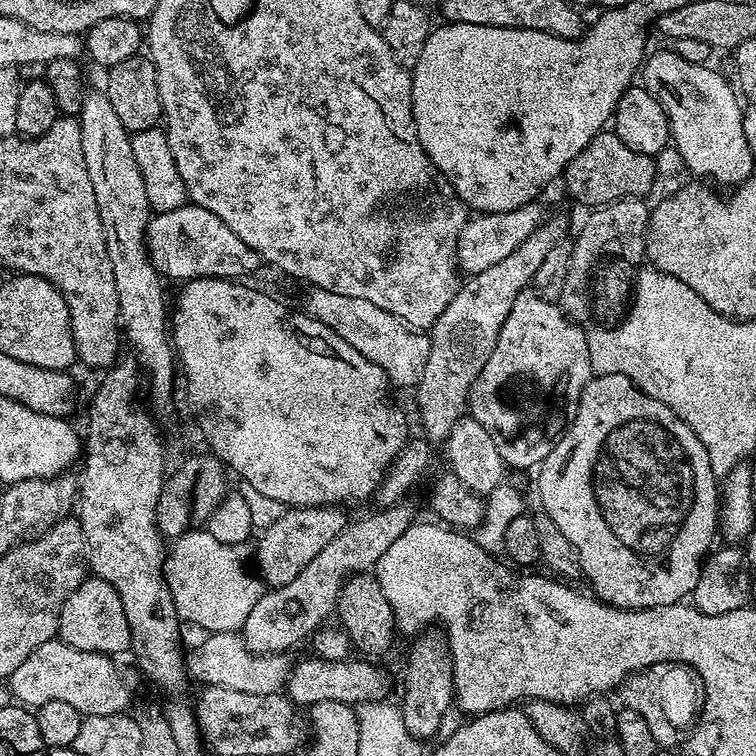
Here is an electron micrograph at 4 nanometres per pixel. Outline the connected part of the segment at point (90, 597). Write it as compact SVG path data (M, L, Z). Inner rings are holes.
M95 578L84 579L80 586L65 600L61 608L59 639L74 650L100 652L115 657L116 652L127 653L132 646L130 626L126 622L126 610L122 610L122 598L110 582Z

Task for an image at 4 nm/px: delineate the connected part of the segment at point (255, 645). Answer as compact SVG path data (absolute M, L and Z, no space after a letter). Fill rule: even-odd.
M401 502L391 506L384 506L379 509L373 516L368 516L365 520L360 520L357 524L349 523L345 526L338 538L334 538L329 544L319 552L316 557L306 565L306 570L302 570L302 574L298 574L298 578L294 578L291 582L286 582L286 586L264 590L261 598L254 605L254 610L246 617L246 622L242 629L242 635L246 646L258 656L275 656L277 654L287 653L287 648L292 648L295 644L300 644L309 639L325 623L324 620L328 615L330 617L336 611L336 600L339 598L339 592L343 588L351 576L356 573L367 573L369 570L375 569L376 563L382 558L382 554L386 554L387 548L398 538L402 538L402 534L406 534L406 530L417 519L416 512L408 505L408 502Z

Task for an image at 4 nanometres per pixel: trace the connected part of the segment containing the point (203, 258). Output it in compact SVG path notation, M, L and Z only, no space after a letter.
M185 202L173 212L157 212L148 222L146 241L152 264L169 281L187 282L198 278L248 278L251 272L262 268L258 253L250 250L218 214L210 214L202 206Z

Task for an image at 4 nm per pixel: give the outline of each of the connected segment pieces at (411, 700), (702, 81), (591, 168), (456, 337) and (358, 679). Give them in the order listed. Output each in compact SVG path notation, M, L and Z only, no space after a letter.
M421 637L412 648L404 672L404 692L400 709L404 724L413 737L419 740L433 739L439 730L442 715L453 705L455 688L453 686L453 668L447 651L441 641Z
M675 50L660 52L657 56L649 55L642 65L642 87L659 102L662 110L666 110L668 134L671 143L675 145L678 154L682 156L685 169L696 175L693 177L704 182L711 182L713 185L729 184L728 186L735 186L744 183L753 175L754 154L746 142L746 134L742 134L742 118L745 109L740 108L741 97L730 80L729 84L722 73L715 72L708 64L682 62L682 58L678 58Z
M611 130L597 131L596 137L583 148L577 156L564 167L562 173L562 181L568 187L568 192L580 204L588 204L587 206L599 206L609 204L615 200L621 200L627 196L635 196L637 198L647 197L647 192L651 190L652 183L658 180L656 172L656 161L653 157L646 154L638 154L638 150L630 150L630 146L626 146L626 142L622 142L622 138L618 138L615 132Z
M545 219L540 228L534 230L522 246L502 258L502 262L490 266L490 270L468 276L465 284L463 281L457 287L454 298L450 298L450 306L438 314L430 329L429 358L421 380L414 387L416 408L420 411L420 424L424 427L423 439L443 442L457 422L465 419L469 411L470 390L478 374L482 374L482 366L486 366L486 358L490 358L494 342L498 342L502 322L506 322L506 314L510 314L514 298L533 283L538 266L545 261L546 254L561 243L563 232L564 228L558 221Z
M311 658L304 660L300 665L293 667L288 673L286 695L293 705L310 706L314 702L333 700L357 706L362 703L383 701L388 692L388 676L382 669L366 658L345 658L331 661Z

